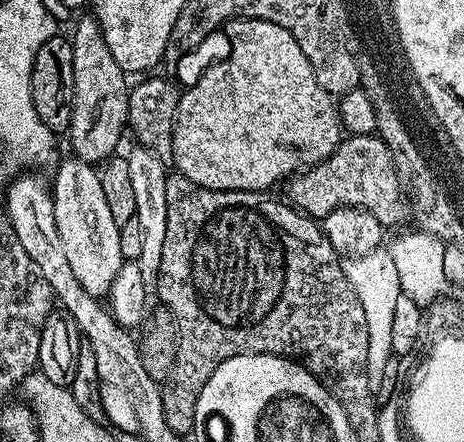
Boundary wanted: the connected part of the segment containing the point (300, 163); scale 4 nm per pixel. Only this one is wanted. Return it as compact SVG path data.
M259 17L233 18L227 23L227 30L232 45L228 58L214 63L189 90L181 93L172 129L174 166L202 188L268 192L275 182L283 183L326 161L339 148L342 123L338 102L318 84L306 52L298 48L298 40L286 28Z

